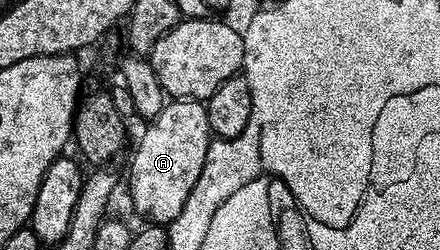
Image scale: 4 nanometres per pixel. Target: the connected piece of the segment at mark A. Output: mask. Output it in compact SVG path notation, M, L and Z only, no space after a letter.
M169 99L164 108L154 119L147 121L144 133L136 144L136 153L132 156L132 169L128 172L128 192L132 195L132 204L145 216L145 221L156 226L167 226L178 214L182 214L182 206L186 206L186 198L190 198L190 190L194 190L194 182L198 182L198 174L202 174L202 166L206 162L206 150L214 139L208 121L208 109L199 100Z

